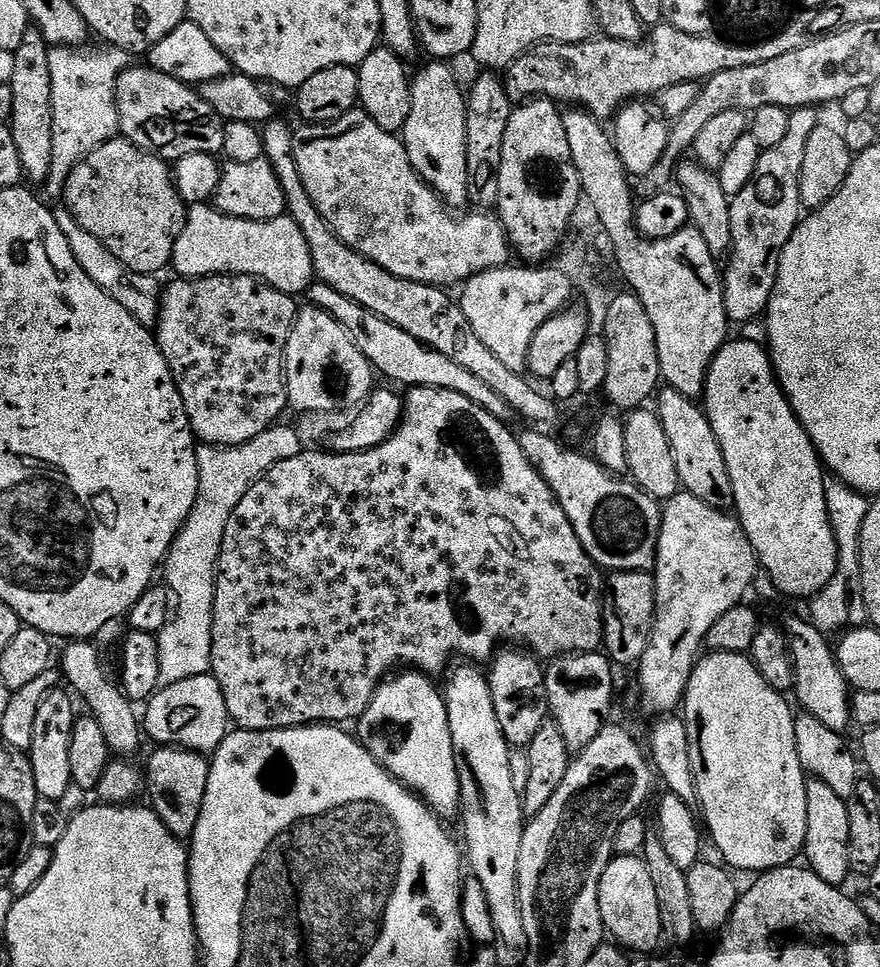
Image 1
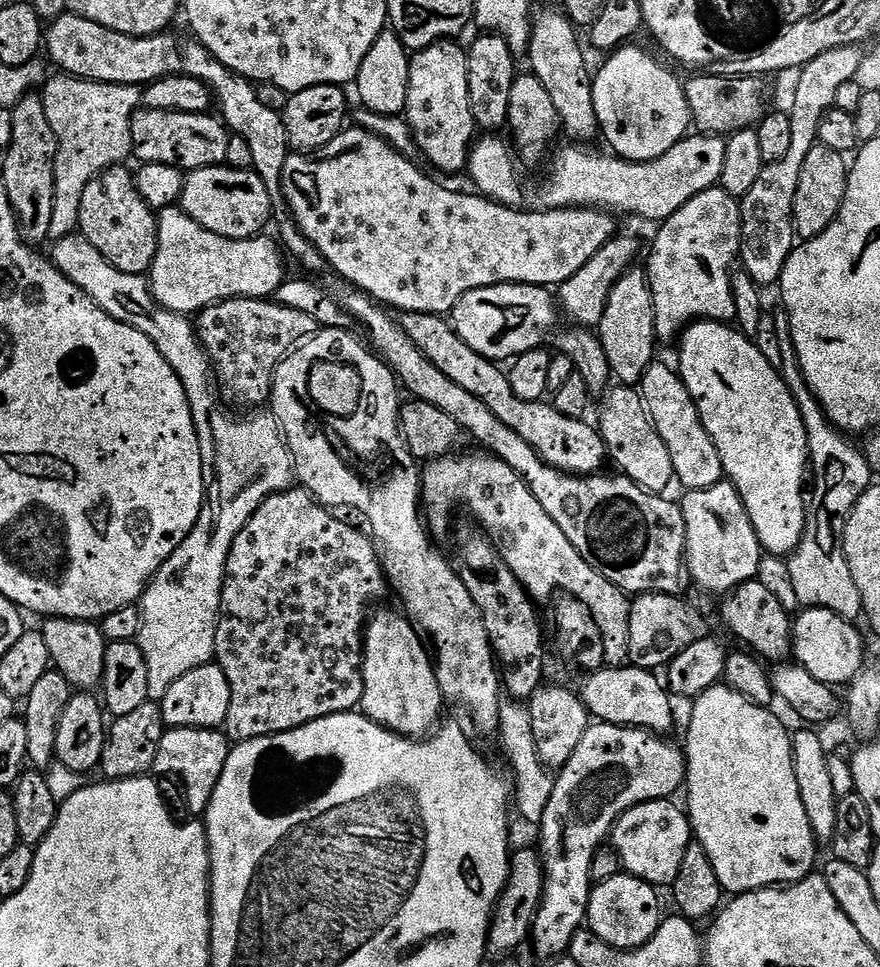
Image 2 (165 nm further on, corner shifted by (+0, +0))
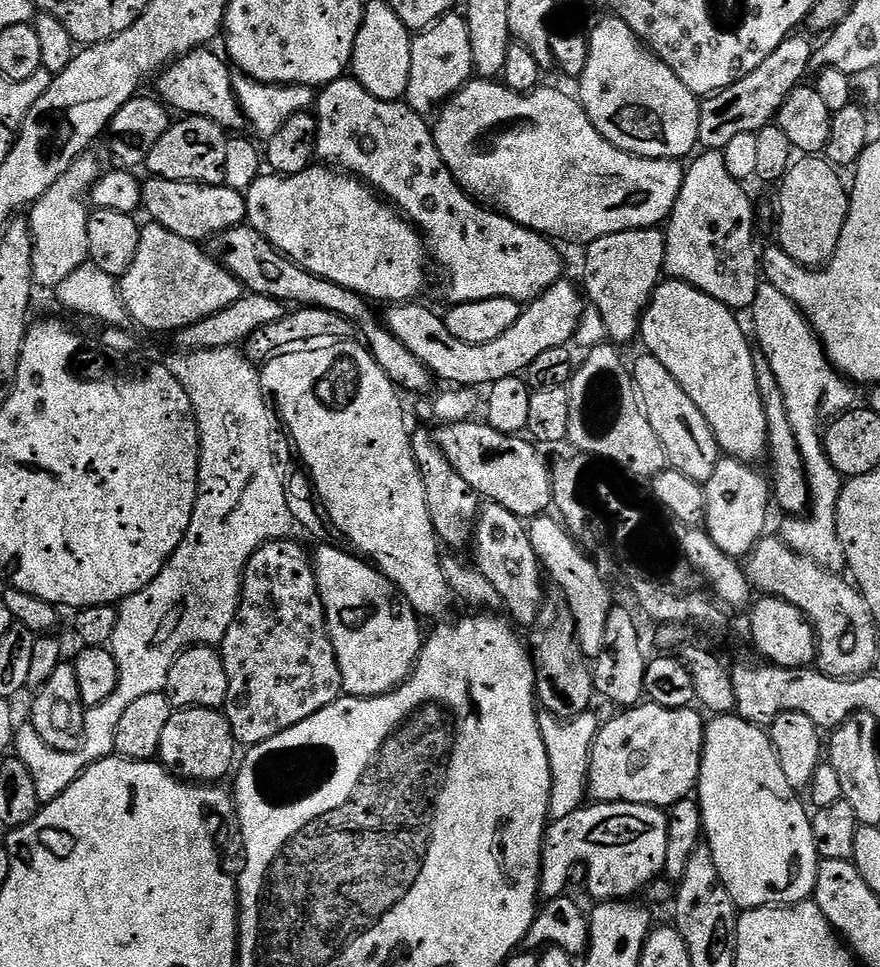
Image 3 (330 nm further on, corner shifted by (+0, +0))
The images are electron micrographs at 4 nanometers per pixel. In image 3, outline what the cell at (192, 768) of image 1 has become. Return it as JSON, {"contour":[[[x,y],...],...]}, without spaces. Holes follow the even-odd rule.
{"contour":[[[182,708],[173,711],[170,722],[166,722],[158,760],[177,780],[193,784],[216,784],[223,781],[220,779],[228,771],[233,771],[238,760],[236,751],[238,745],[223,711],[214,708]]]}

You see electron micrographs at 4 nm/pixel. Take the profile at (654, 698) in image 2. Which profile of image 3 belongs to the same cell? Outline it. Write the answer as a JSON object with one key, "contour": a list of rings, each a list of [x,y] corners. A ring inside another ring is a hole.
{"contour":[[[491,502],[485,503],[476,518],[475,548],[474,566],[482,574],[486,574],[486,579],[494,586],[494,590],[502,594],[507,615],[517,625],[535,624],[546,607],[544,601],[546,576],[540,567],[538,554],[534,554],[534,546],[530,546],[528,524],[521,517],[510,514],[510,510],[502,506]]]}

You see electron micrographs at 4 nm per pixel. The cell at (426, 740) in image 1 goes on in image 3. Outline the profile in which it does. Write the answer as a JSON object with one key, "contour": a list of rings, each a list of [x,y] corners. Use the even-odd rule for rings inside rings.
{"contour":[[[324,544],[314,552],[316,585],[324,603],[324,617],[328,620],[328,637],[332,639],[332,649],[336,654],[336,665],[340,668],[339,683],[349,696],[385,696],[393,692],[412,674],[425,637],[420,636],[421,617],[410,606],[410,602],[369,561],[340,548]]]}

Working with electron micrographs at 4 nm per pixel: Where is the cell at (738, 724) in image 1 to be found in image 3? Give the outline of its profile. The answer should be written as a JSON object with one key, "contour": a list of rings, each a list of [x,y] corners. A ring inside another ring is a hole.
{"contour":[[[729,714],[727,716],[717,716],[713,715],[711,719],[707,721],[706,727],[704,729],[704,757],[702,758],[702,766],[700,767],[700,783],[698,785],[698,803],[701,810],[701,822],[703,824],[703,839],[706,841],[710,854],[714,854],[714,866],[718,866],[718,874],[722,878],[722,882],[726,886],[726,890],[730,894],[730,898],[735,902],[737,909],[747,910],[749,908],[771,908],[773,906],[791,906],[794,904],[800,904],[803,900],[809,899],[815,893],[816,890],[816,875],[818,874],[818,866],[820,865],[820,855],[816,853],[816,847],[814,846],[814,830],[812,829],[812,817],[810,815],[809,809],[806,807],[804,809],[804,804],[799,800],[797,789],[790,786],[790,782],[786,782],[786,774],[782,774],[782,762],[778,762],[778,754],[774,750],[772,745],[771,735],[761,725],[751,724],[746,722],[740,716],[735,714]]]}

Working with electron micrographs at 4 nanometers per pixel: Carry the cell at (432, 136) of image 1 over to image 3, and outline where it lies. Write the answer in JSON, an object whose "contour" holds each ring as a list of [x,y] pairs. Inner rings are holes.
{"contour":[[[449,14],[430,28],[413,35],[410,50],[410,78],[406,103],[418,113],[435,113],[454,93],[473,79],[470,30],[463,15]]]}

